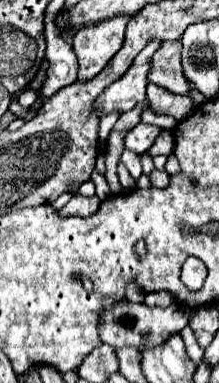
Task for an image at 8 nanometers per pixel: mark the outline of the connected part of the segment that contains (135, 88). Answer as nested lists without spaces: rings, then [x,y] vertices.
[[[151,39],[147,47],[135,57],[131,69],[125,73],[123,79],[115,81],[107,87],[105,93],[101,93],[97,101],[97,115],[105,115],[109,111],[129,111],[139,101],[145,99],[145,87],[149,85],[149,69],[151,69],[151,57],[161,47],[159,39]]]

